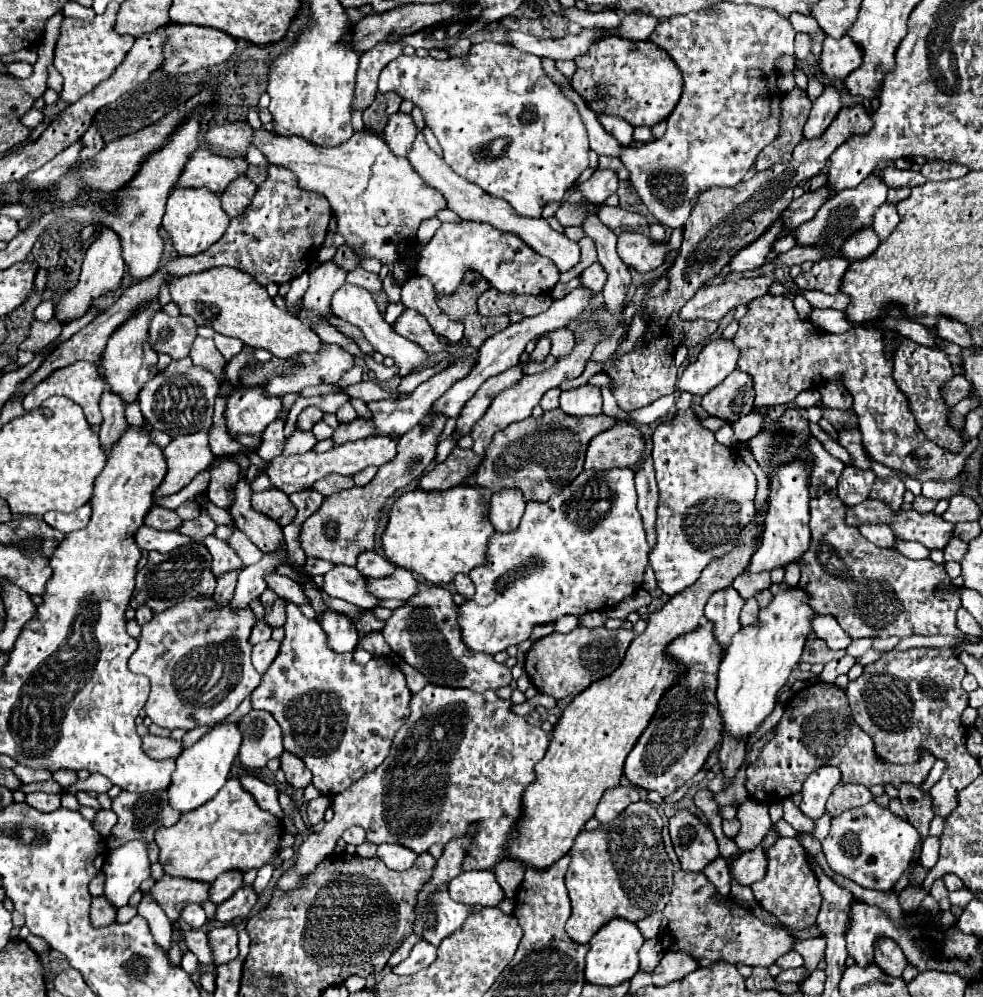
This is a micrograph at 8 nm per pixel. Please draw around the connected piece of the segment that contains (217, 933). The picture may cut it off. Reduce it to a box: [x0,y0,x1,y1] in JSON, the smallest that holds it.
[208,924,238,964]

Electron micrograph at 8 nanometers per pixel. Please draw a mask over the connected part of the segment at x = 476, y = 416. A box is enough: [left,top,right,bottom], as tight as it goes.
[454,364,524,440]

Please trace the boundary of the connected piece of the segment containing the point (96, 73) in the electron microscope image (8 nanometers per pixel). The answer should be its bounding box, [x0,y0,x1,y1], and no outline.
[54,2,134,104]

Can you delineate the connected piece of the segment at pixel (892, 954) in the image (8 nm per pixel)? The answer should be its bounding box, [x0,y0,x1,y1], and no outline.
[876,938,908,978]

